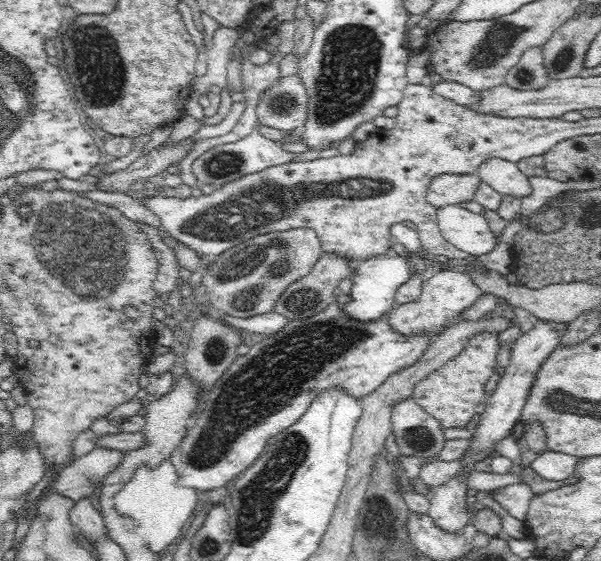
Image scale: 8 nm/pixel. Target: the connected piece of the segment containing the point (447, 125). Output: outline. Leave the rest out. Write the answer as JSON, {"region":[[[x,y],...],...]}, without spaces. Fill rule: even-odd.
{"region":[[[408,83],[403,92],[401,92],[401,100],[396,104],[397,110],[399,110],[399,116],[397,120],[403,120],[403,130],[379,130],[379,134],[375,134],[375,138],[371,138],[369,142],[359,142],[355,146],[355,150],[349,154],[349,156],[335,156],[333,158],[317,158],[317,160],[309,161],[296,161],[285,162],[285,164],[275,164],[275,166],[267,166],[259,172],[251,172],[251,174],[245,174],[233,182],[227,182],[221,186],[219,190],[213,192],[210,195],[202,195],[199,197],[192,196],[190,198],[182,199],[168,192],[165,195],[158,195],[155,197],[148,197],[146,205],[162,220],[163,229],[169,236],[173,237],[176,242],[181,238],[183,244],[187,246],[192,252],[196,253],[198,258],[207,258],[210,262],[217,256],[223,255],[226,252],[236,248],[236,246],[244,249],[245,242],[249,242],[250,239],[256,236],[268,235],[272,232],[286,232],[289,228],[311,228],[315,230],[315,234],[319,236],[321,240],[321,248],[325,253],[337,254],[340,258],[347,258],[350,261],[357,261],[358,259],[367,259],[373,257],[375,254],[382,254],[388,248],[388,242],[391,239],[390,226],[402,222],[408,224],[413,230],[419,234],[419,240],[423,245],[423,248],[427,253],[432,256],[438,257],[440,255],[451,259],[462,260],[470,258],[468,253],[459,250],[453,246],[453,244],[447,243],[437,227],[437,217],[435,217],[435,207],[427,202],[425,199],[425,190],[431,182],[433,176],[437,174],[449,173],[449,174],[469,174],[469,172],[476,172],[477,168],[481,166],[482,162],[487,159],[503,159],[509,162],[517,163],[523,158],[530,156],[541,155],[547,152],[553,144],[569,138],[571,133],[571,123],[557,118],[525,118],[524,116],[502,116],[501,114],[489,114],[488,112],[479,111],[475,109],[475,106],[463,106],[457,104],[440,94],[437,94],[432,88],[421,84]]]}

